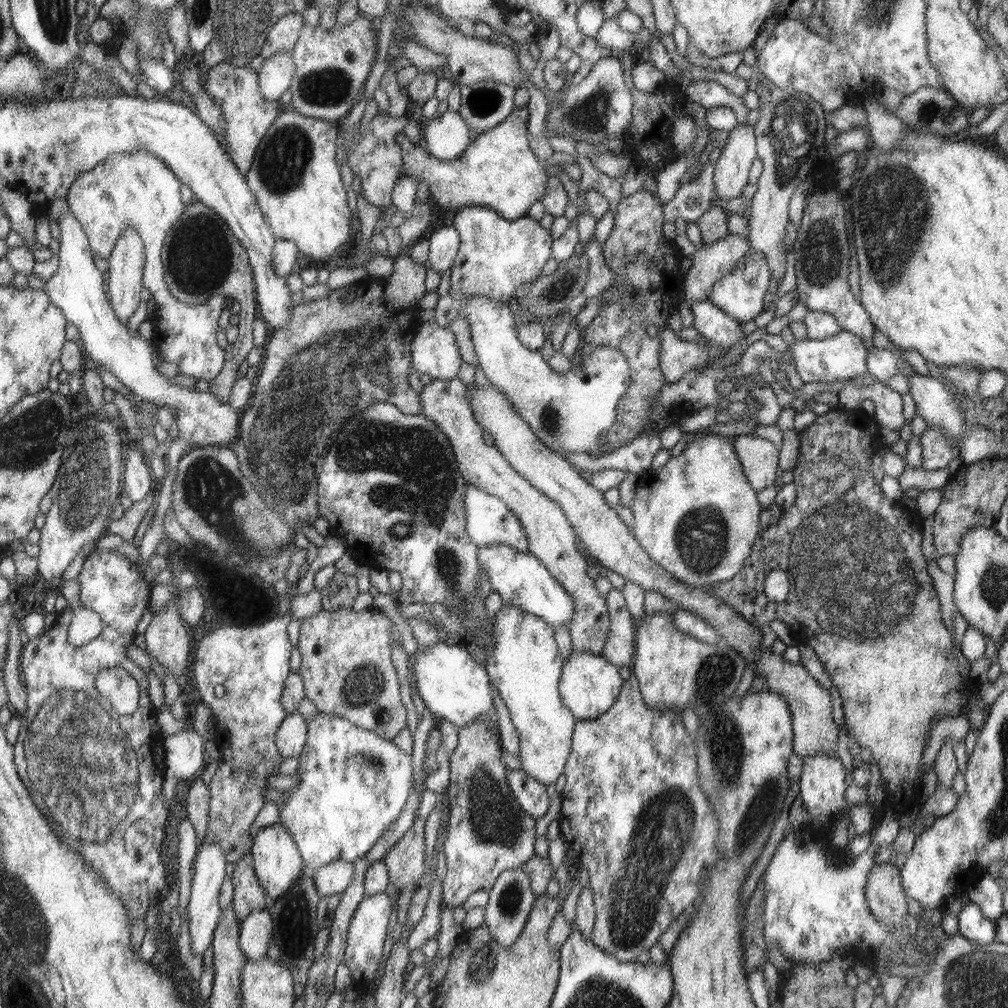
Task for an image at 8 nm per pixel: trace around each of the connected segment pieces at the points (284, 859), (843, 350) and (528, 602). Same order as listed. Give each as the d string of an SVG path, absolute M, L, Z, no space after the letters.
M281 825L262 827L253 840L250 854L253 855L257 879L261 882L265 894L269 896L269 902L285 896L302 876L301 852L287 827Z
M842 331L824 340L809 340L804 337L794 339L796 342L791 344L787 352L794 359L796 372L804 383L848 381L869 373L867 357L870 350L866 349L864 340L858 335Z
M492 544L480 547L477 558L481 569L488 574L491 590L496 590L500 594L502 604L518 605L523 612L534 614L553 626L566 627L568 622L573 620L574 598L537 556L530 552L514 550L512 546Z

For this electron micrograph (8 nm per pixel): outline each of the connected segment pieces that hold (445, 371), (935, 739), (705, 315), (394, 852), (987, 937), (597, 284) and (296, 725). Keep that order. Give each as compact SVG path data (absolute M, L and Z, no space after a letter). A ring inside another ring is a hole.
M434 320L419 326L412 343L412 360L419 374L440 380L457 378L463 363L450 328L441 328Z
M948 716L934 724L924 754L926 766L922 766L922 769L929 770L934 766L934 760L944 742L952 740L956 744L964 740L971 729L966 716Z
M690 300L690 310L694 314L694 328L704 337L708 342L714 343L717 346L722 346L725 348L723 353L724 357L726 353L734 346L738 341L743 339L744 332L743 324L737 322L733 316L726 314L725 311L714 305L712 302L706 301L691 301Z
M418 816L383 861L392 886L402 890L413 883L417 888L421 879L425 878L425 820Z
M968 902L958 913L958 933L974 944L990 944L995 941L996 924L974 902Z
M593 239L585 248L588 256L588 281L584 287L584 294L587 299L600 295L608 290L616 282L616 273L608 267L603 255L603 247L598 240Z
M296 711L288 714L277 730L278 751L282 760L290 757L299 757L304 750L308 736L308 720Z

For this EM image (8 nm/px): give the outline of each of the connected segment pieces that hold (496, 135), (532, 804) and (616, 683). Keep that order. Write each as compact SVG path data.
M528 105L517 107L503 124L480 133L468 145L462 157L451 161L434 158L421 145L414 145L405 134L397 135L402 150L405 168L404 176L416 182L426 182L430 198L440 210L460 210L466 206L488 206L499 215L511 221L525 217L528 208L542 199L548 174L542 160L530 148L528 140Z
M522 769L506 770L506 781L525 814L534 819L541 819L547 814L550 800L547 785L538 782Z
M573 651L566 664L562 664L560 693L562 702L578 719L595 720L612 708L621 694L624 680L614 663L608 662L604 655L595 655L586 652Z

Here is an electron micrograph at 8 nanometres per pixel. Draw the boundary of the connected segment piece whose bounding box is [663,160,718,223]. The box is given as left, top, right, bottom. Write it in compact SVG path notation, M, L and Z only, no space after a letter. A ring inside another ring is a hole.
M707 161L698 179L681 184L674 198L663 204L665 222L680 219L686 223L696 222L706 211L714 209L714 199L718 199L713 180L715 163Z

